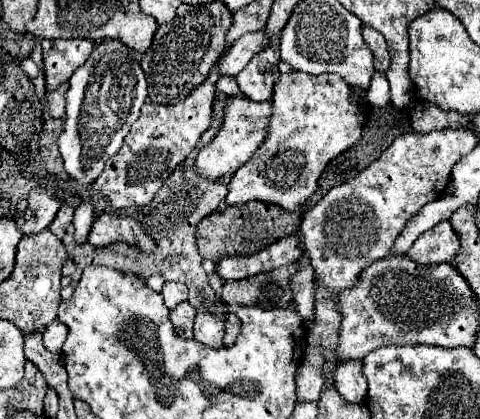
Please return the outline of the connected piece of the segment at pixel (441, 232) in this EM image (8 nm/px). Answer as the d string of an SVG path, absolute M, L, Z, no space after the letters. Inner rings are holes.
M440 222L432 230L418 236L418 240L408 250L408 256L418 264L438 264L452 262L452 258L460 252L460 240L456 238L452 224Z

